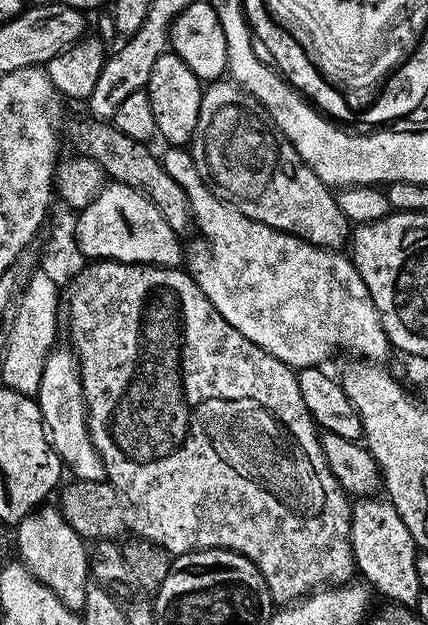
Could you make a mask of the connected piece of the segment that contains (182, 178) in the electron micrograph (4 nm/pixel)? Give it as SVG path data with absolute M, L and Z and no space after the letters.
M170 149L167 155L161 156L161 160L167 173L184 189L190 202L193 226L196 231L198 227L199 233L206 238L198 239L188 247L188 270L200 285L204 297L216 305L220 317L224 317L232 329L244 333L248 341L291 369L325 364L325 359L332 358L337 347L367 361L382 361L386 354L391 354L390 338L382 327L376 305L360 273L347 256L345 259L345 254L314 247L288 232L250 220L244 213L218 199L203 179L189 150Z

